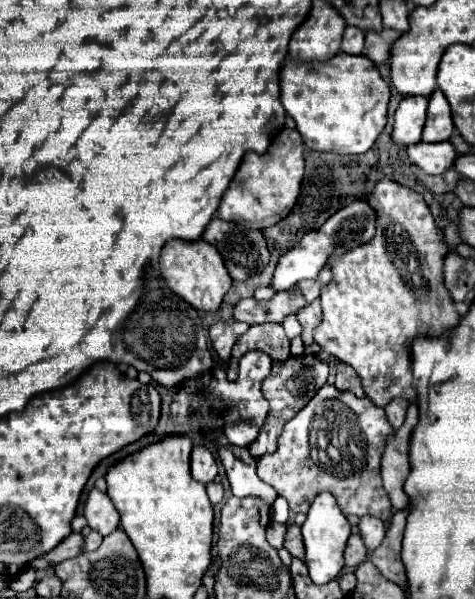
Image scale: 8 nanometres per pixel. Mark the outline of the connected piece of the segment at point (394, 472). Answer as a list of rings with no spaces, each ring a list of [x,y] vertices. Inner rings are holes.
[[[410,403],[402,427],[396,429],[394,435],[388,439],[388,445],[382,455],[380,473],[382,473],[384,489],[388,491],[388,499],[394,511],[408,507],[408,497],[402,491],[402,483],[410,469],[408,467],[408,439],[410,439],[410,431],[416,425],[416,419],[418,419],[418,407],[416,403]]]

